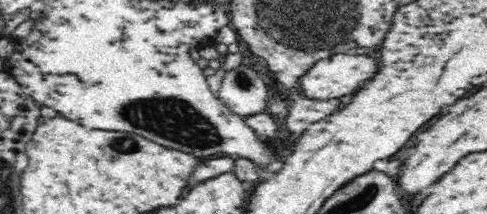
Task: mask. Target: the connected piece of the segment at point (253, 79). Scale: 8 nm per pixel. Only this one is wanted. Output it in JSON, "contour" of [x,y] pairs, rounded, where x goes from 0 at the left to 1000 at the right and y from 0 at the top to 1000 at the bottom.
{"contour":[[[507,299],[464,327],[452,393],[450,458],[495,547],[548,509],[554,383]]]}

